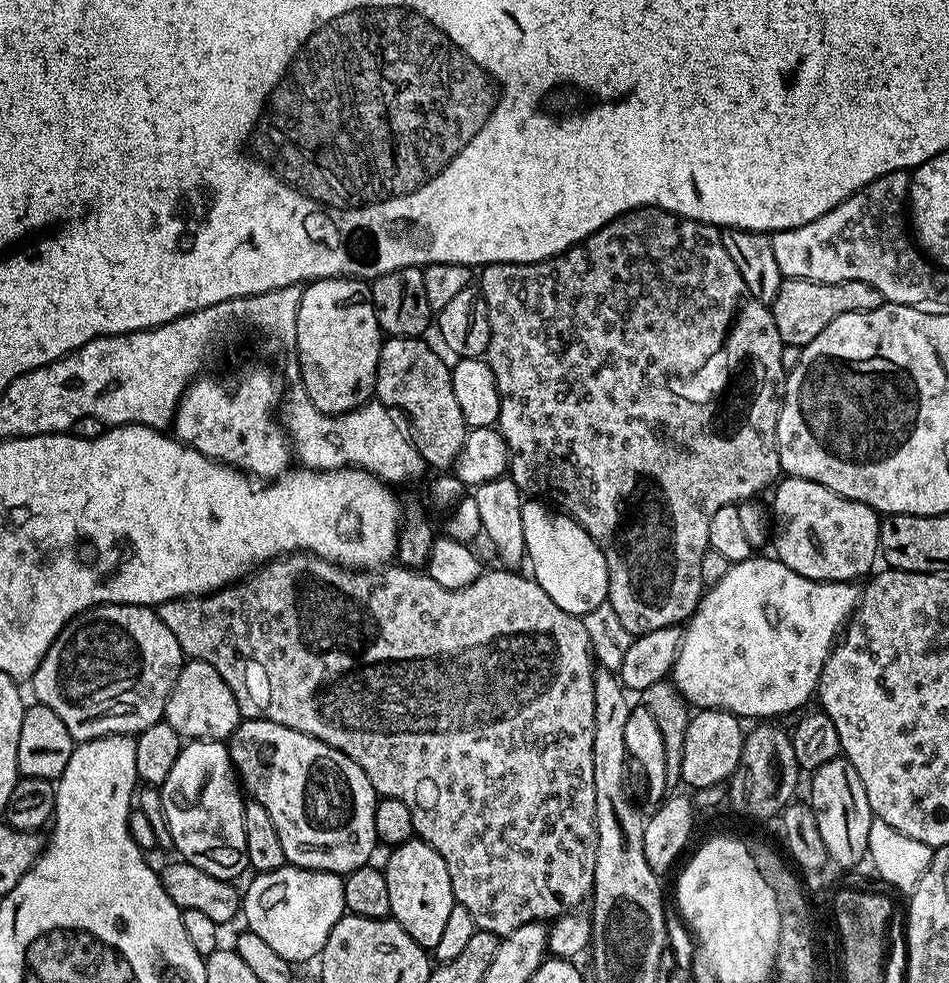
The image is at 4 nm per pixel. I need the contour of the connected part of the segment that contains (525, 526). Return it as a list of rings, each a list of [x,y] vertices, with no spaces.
[[[536,498],[524,500],[522,506],[522,530],[528,547],[527,563],[532,563],[531,575],[536,584],[575,616],[584,617],[600,603],[608,599],[608,567],[600,547],[576,520],[567,514],[558,514],[555,507]]]

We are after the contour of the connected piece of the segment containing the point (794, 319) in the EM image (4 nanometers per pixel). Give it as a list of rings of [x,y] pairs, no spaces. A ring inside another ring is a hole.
[[[781,279],[780,289],[770,306],[774,326],[778,326],[778,334],[784,339],[785,345],[803,346],[814,342],[834,318],[838,318],[847,312],[865,312],[866,310],[878,310],[878,306],[885,303],[884,296],[874,286],[870,286],[861,280],[847,280],[846,282],[834,282],[823,284],[813,280],[789,280]]]

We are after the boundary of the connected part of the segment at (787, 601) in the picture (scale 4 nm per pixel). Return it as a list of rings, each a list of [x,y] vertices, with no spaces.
[[[754,554],[749,560],[743,560],[731,565],[726,570],[722,582],[718,582],[713,588],[707,589],[704,595],[700,597],[700,605],[696,607],[695,612],[692,613],[686,627],[683,629],[680,649],[670,673],[670,680],[676,691],[688,701],[693,709],[720,708],[724,712],[733,712],[741,718],[747,718],[747,716],[780,718],[776,716],[784,716],[787,712],[802,707],[811,696],[813,699],[820,683],[822,666],[837,643],[842,629],[847,625],[852,613],[856,611],[857,604],[860,602],[861,589],[855,583],[846,580],[811,580],[794,570],[790,570],[782,561],[773,558],[771,555],[768,555],[769,557],[760,555],[764,554]]]

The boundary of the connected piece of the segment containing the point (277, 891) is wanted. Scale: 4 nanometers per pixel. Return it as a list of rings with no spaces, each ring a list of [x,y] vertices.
[[[285,866],[278,870],[262,872],[251,877],[248,889],[242,892],[242,920],[245,920],[247,931],[258,934],[282,958],[299,966],[303,960],[315,961],[320,951],[326,946],[326,938],[330,938],[330,930],[345,915],[344,881],[335,872],[319,872],[313,868],[297,868]]]

